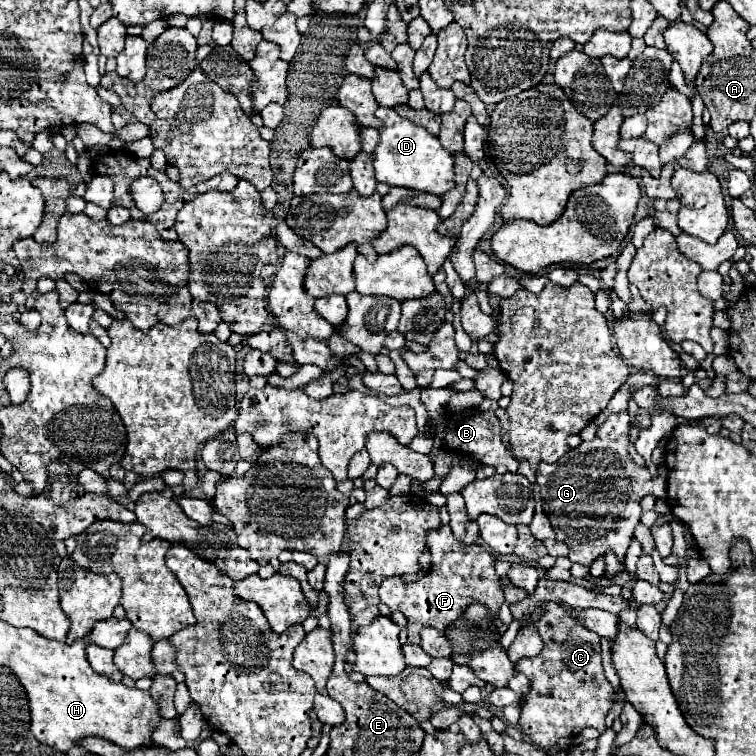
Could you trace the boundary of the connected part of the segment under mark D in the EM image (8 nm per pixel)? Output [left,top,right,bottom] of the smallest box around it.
[373,108,453,196]

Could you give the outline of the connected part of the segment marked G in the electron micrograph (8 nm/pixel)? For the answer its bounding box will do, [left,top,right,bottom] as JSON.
[537,414,667,566]

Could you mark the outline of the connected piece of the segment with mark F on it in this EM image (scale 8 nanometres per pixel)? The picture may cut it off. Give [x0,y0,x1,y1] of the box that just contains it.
[379,526,505,646]

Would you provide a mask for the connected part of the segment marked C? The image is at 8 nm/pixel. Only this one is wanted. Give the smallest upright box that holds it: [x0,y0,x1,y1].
[515,602,615,752]

